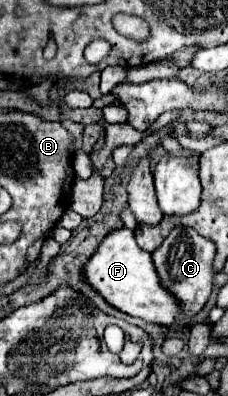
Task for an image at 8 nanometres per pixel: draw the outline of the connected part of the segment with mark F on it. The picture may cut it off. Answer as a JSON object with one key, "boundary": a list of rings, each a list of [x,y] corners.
{"boundary":[[[127,227],[113,231],[103,239],[93,257],[85,263],[83,273],[91,287],[95,287],[109,305],[117,307],[127,315],[141,317],[149,323],[159,325],[173,325],[181,319],[181,303],[177,301],[177,297],[171,297],[169,289],[161,285],[151,253],[137,247],[133,231],[129,231]]]}

